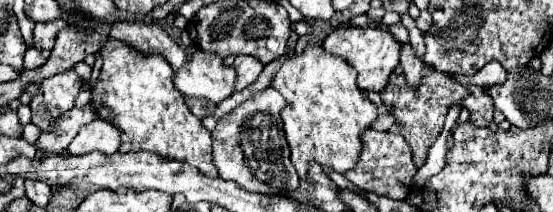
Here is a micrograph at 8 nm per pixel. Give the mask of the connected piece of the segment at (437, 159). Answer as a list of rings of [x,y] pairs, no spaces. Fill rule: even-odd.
[[[455,103],[455,107],[451,107],[451,111],[447,113],[441,134],[435,143],[433,143],[431,149],[429,149],[424,165],[417,170],[417,173],[413,177],[413,192],[419,191],[430,177],[439,173],[445,166],[445,158],[448,153],[446,143],[450,135],[451,127],[455,125],[455,121],[457,121],[457,117],[459,117],[459,111],[461,111],[461,105]]]

